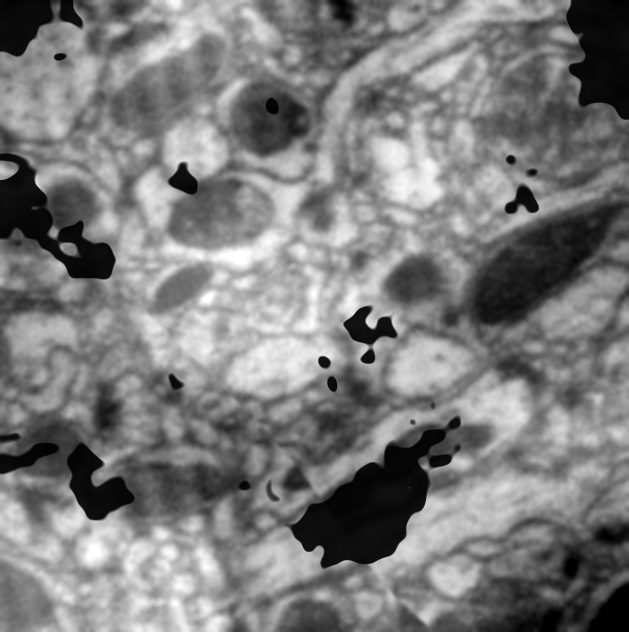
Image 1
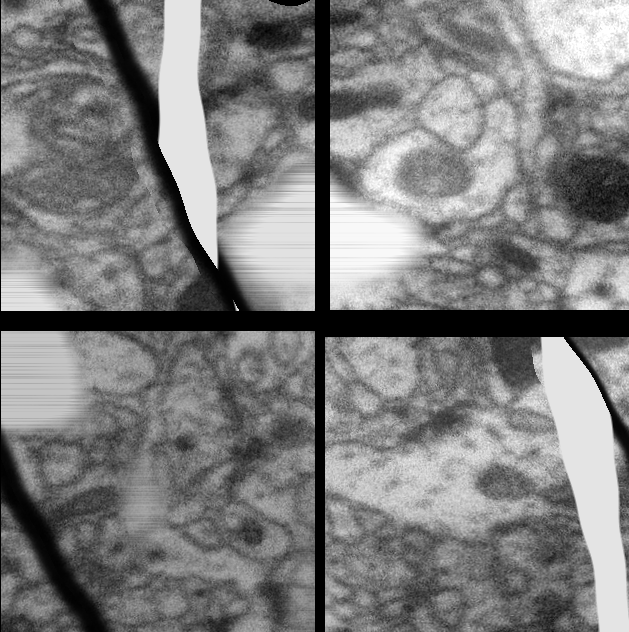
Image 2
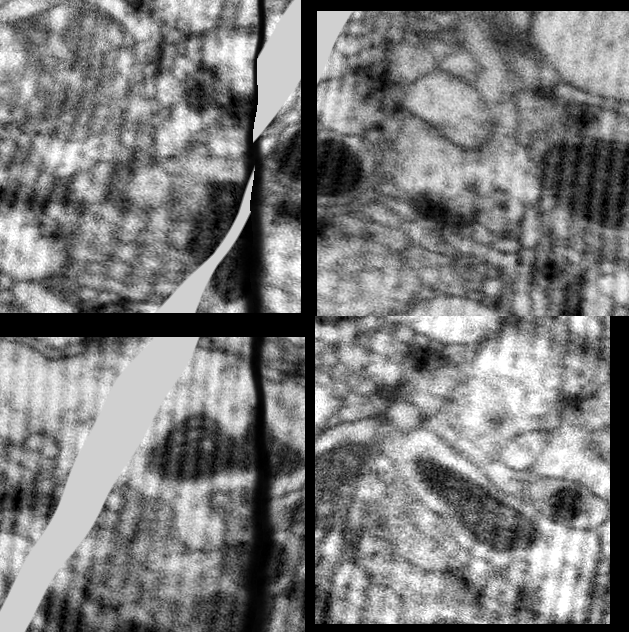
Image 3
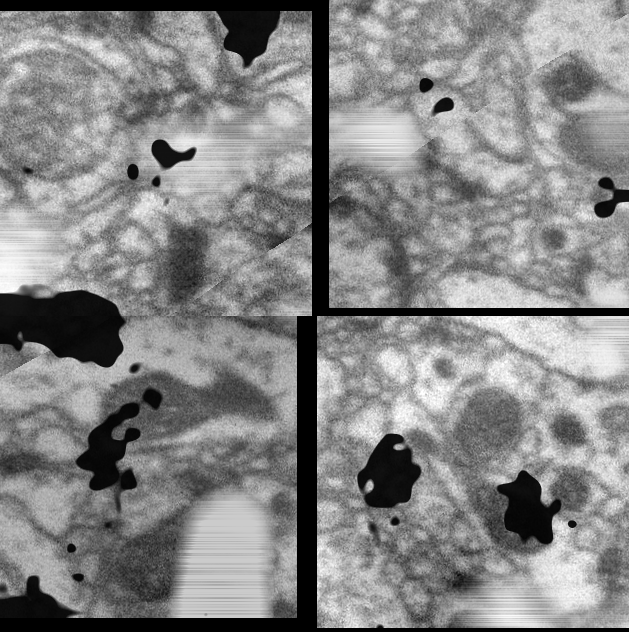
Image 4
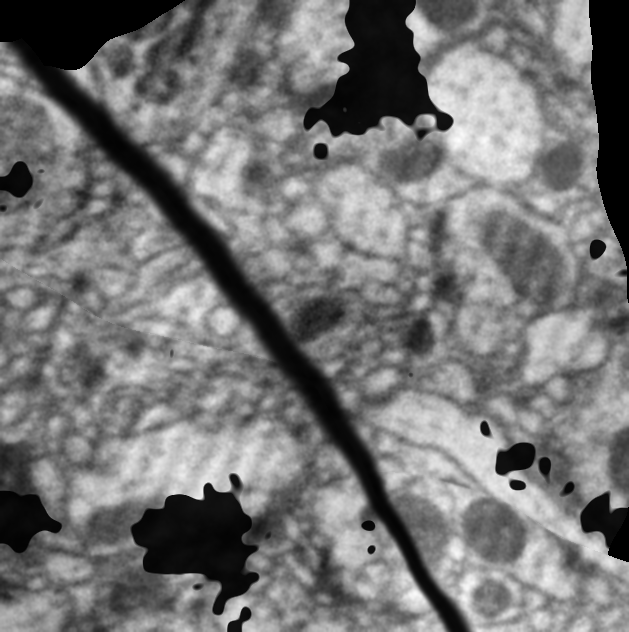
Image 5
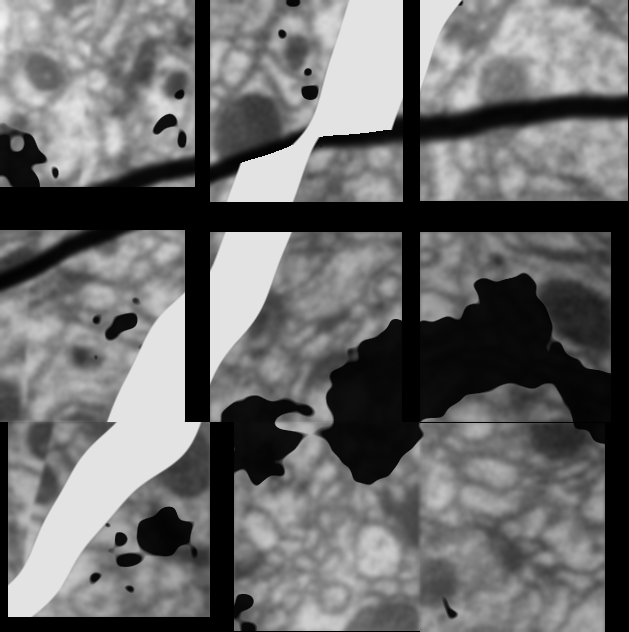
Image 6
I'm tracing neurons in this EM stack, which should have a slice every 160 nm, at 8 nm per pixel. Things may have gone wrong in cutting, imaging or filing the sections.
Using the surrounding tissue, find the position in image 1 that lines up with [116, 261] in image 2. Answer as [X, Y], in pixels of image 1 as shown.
[533, 239]

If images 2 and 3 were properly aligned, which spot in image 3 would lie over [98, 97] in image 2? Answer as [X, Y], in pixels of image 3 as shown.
[98, 23]

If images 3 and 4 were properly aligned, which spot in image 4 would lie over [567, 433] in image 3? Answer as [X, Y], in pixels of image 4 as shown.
[569, 416]

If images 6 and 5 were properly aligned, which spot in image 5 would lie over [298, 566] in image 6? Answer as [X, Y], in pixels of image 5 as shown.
[345, 626]

